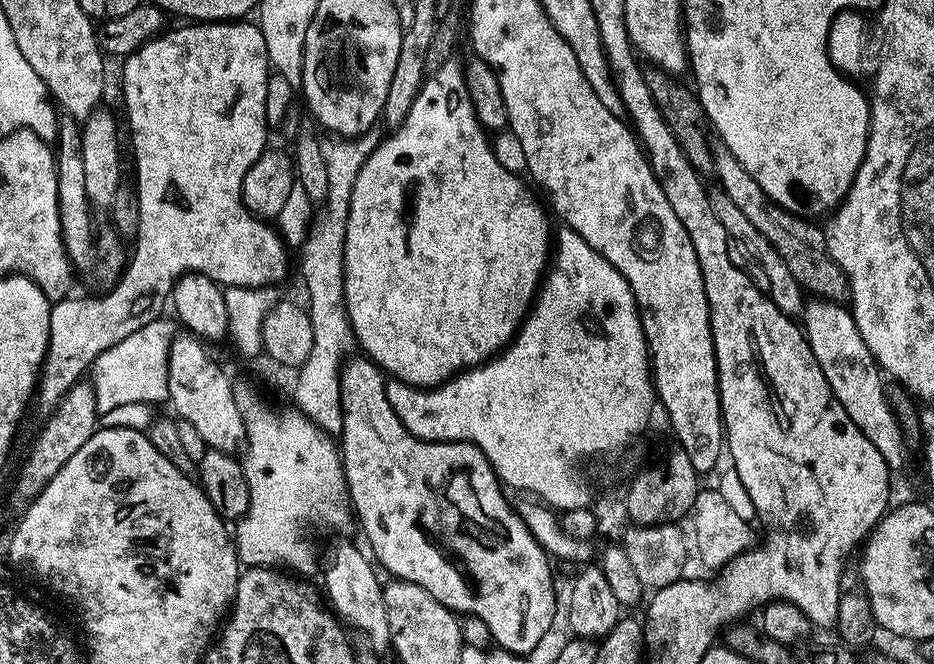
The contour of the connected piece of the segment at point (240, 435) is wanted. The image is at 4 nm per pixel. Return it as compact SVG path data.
M177 335L169 346L167 403L172 404L179 419L190 422L202 434L202 442L209 449L235 453L245 438L242 414L232 393L233 381L228 381L227 374L208 357L205 345L196 336L183 335Z

